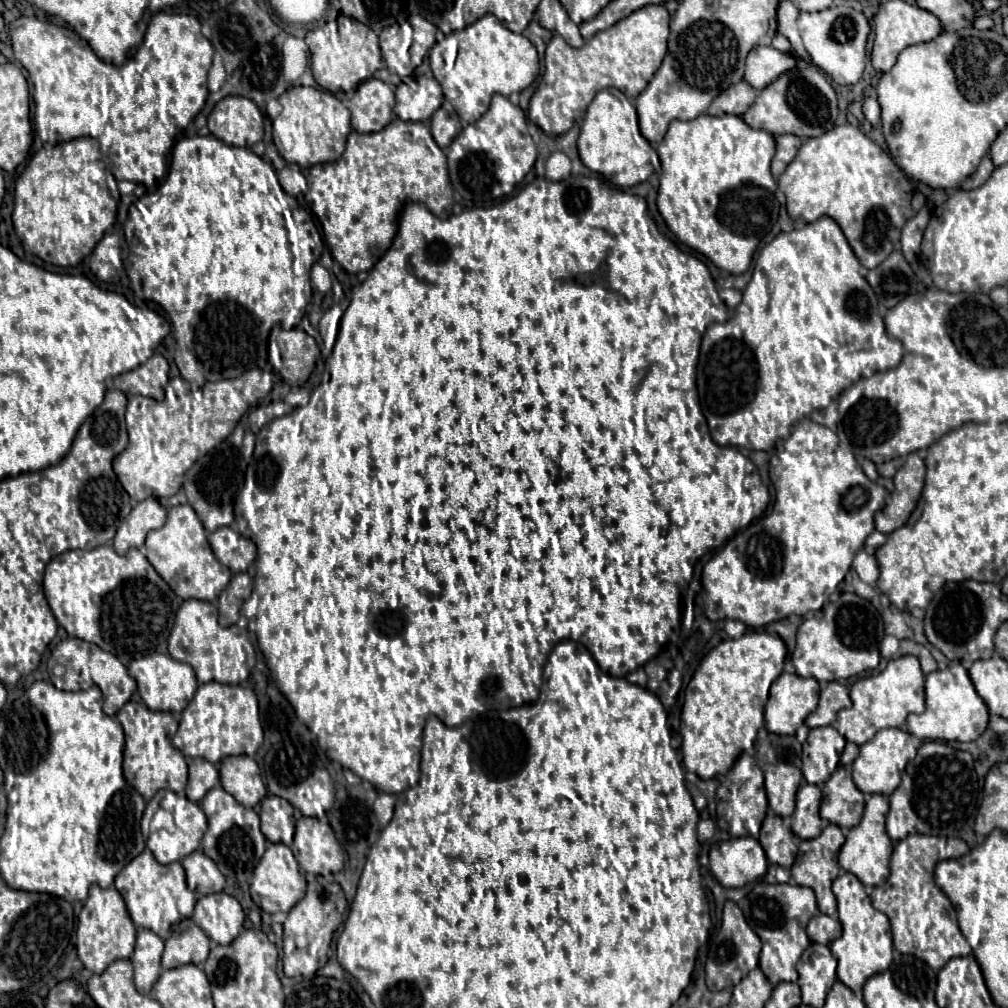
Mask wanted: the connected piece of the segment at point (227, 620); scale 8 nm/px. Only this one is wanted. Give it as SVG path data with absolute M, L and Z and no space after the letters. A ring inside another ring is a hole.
M236 573L231 578L228 587L218 597L218 609L220 611L220 625L228 627L234 625L240 617L242 603L250 597L253 589L253 582L248 573ZM242 575L242 577L236 577Z

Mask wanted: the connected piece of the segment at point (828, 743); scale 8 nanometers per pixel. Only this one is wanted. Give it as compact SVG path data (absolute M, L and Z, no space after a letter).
M834 727L810 729L802 745L801 771L804 779L814 785L824 785L840 764L840 753L846 739Z

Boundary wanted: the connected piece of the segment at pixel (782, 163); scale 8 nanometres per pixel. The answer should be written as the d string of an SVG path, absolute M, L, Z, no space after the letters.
M780 135L780 137L776 137L776 155L772 159L772 175L776 179L786 169L786 165L796 157L800 145L802 145L802 139L796 137L796 135Z

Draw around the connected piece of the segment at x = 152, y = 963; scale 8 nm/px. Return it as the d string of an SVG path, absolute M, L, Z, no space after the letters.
M138 929L136 935L136 947L132 953L132 963L134 963L134 985L140 993L148 995L152 991L152 985L156 983L162 965L162 951L164 951L164 941L156 937L150 929Z

